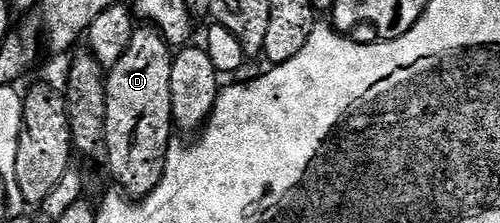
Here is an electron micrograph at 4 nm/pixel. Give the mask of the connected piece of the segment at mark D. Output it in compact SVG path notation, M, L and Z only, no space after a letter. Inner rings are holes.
M150 26L136 27L129 42L129 50L121 54L117 66L107 73L107 117L105 118L105 142L107 143L106 167L111 167L111 176L116 185L132 198L149 195L161 182L167 151L173 147L171 132L171 99L169 98L169 70L173 49L165 42L159 31Z

